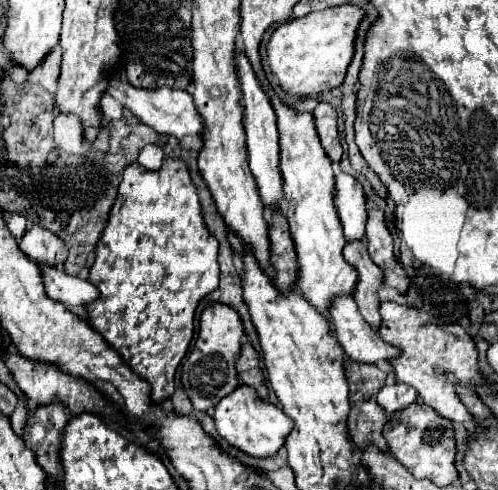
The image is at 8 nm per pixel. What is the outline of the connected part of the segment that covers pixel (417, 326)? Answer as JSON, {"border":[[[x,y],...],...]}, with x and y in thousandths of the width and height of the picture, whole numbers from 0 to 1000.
{"border":[[[763,616],[763,645],[767,657],[759,665],[759,682],[771,698],[803,710],[803,727],[787,735],[787,755],[795,780],[823,784],[847,808],[851,824],[876,837],[884,849],[908,861],[936,861],[948,857],[936,829],[928,829],[912,784],[892,767],[892,759],[912,759],[912,767],[940,784],[944,792],[968,780],[956,743],[956,702],[944,682],[920,661],[880,661],[867,641],[843,637],[823,624],[807,624],[799,616]]]}

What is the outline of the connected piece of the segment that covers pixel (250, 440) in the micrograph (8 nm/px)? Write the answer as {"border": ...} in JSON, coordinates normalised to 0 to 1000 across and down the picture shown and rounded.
{"border":[[[478,788],[462,808],[446,812],[430,837],[430,861],[438,886],[470,914],[486,918],[510,935],[550,931],[574,902],[578,882],[586,882],[586,853],[578,853],[550,824],[522,816],[514,796],[502,788]]]}

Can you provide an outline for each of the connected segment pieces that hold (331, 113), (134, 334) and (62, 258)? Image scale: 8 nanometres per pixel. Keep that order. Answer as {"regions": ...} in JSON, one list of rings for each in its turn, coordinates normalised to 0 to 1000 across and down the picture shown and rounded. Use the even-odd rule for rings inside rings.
{"regions":[[[[643,208],[639,220],[631,224],[631,245],[635,245],[635,261],[639,261],[639,278],[647,286],[647,298],[659,310],[659,322],[667,331],[683,331],[687,294],[683,294],[683,273],[679,273],[675,220],[659,208]]],[[[333,322],[317,347],[293,347],[277,331],[249,347],[233,412],[205,486],[193,498],[193,531],[181,576],[213,604],[177,620],[181,661],[245,727],[245,735],[305,788],[305,820],[321,824],[349,804],[349,763],[390,686],[390,637],[398,616],[438,588],[438,490],[418,473],[394,380],[365,322]]],[[[60,461],[40,490],[40,510],[72,539],[124,547],[137,522],[133,498],[84,461]]]]}

